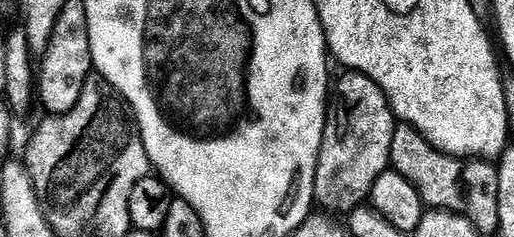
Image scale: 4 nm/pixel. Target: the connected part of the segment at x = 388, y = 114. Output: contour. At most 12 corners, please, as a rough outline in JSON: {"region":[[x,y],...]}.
{"region":[[344,74],[319,150],[315,203],[343,217],[391,167],[397,116]]}

